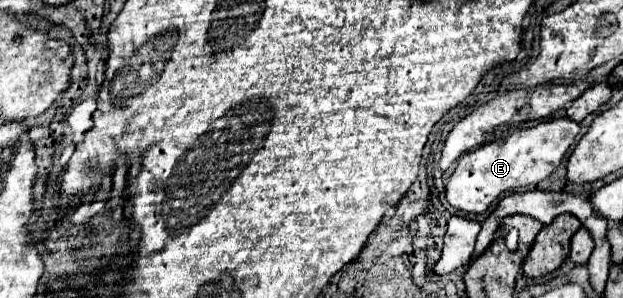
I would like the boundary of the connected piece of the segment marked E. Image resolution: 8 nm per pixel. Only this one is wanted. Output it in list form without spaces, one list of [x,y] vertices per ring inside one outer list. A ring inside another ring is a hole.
[[[568,117],[542,121],[528,129],[518,129],[504,139],[486,143],[458,159],[458,165],[448,179],[446,199],[452,207],[466,213],[484,213],[504,191],[540,183],[556,171],[568,147],[580,133],[580,125]]]

